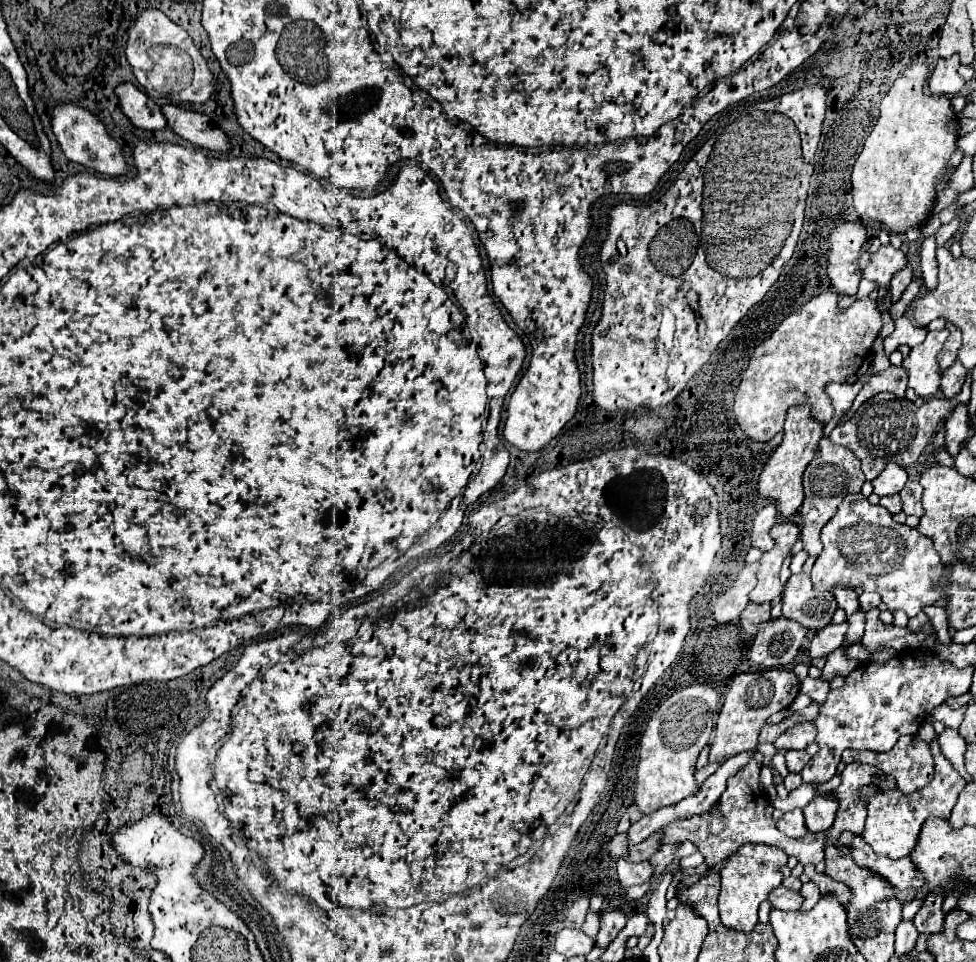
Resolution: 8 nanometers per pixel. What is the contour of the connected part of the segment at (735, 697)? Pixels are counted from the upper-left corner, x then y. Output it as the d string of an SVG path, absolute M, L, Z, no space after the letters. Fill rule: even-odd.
M785 667L735 675L731 681L729 693L725 697L723 709L719 713L715 737L711 743L709 763L719 761L723 757L733 757L743 751L753 751L753 747L757 747L757 737L767 717L781 709L787 709L797 695L799 695L799 679L791 669L785 669Z

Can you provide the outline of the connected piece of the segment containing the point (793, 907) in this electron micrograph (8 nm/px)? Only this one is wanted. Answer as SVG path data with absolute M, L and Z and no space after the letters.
M783 885L773 889L767 899L769 899L769 903L773 907L777 907L781 911L797 911L803 905L803 901L805 901L801 891L791 891L791 889L783 887Z

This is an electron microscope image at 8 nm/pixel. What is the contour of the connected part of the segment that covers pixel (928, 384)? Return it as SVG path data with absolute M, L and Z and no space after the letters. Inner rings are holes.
M929 331L927 339L913 347L907 357L903 357L903 367L909 375L907 387L911 387L919 397L933 397L939 389L941 371L937 365L937 355L947 339L949 331Z

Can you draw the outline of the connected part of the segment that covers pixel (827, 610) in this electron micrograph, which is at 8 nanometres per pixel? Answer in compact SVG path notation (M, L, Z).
M807 573L791 575L783 591L783 615L807 629L823 629L831 623L837 601L829 591L817 591Z

